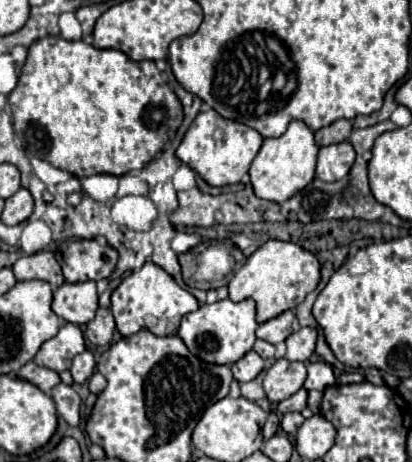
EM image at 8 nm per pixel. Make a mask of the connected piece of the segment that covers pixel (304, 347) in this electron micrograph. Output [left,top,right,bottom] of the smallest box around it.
[287,328,317,362]

